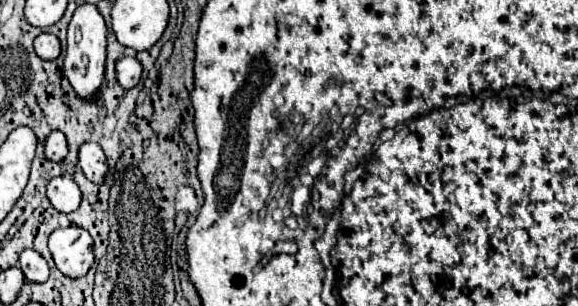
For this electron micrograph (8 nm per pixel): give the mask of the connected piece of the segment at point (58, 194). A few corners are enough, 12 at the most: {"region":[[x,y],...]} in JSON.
{"region":[[57,176],[47,196],[59,212],[81,204],[81,190],[73,178]]}

